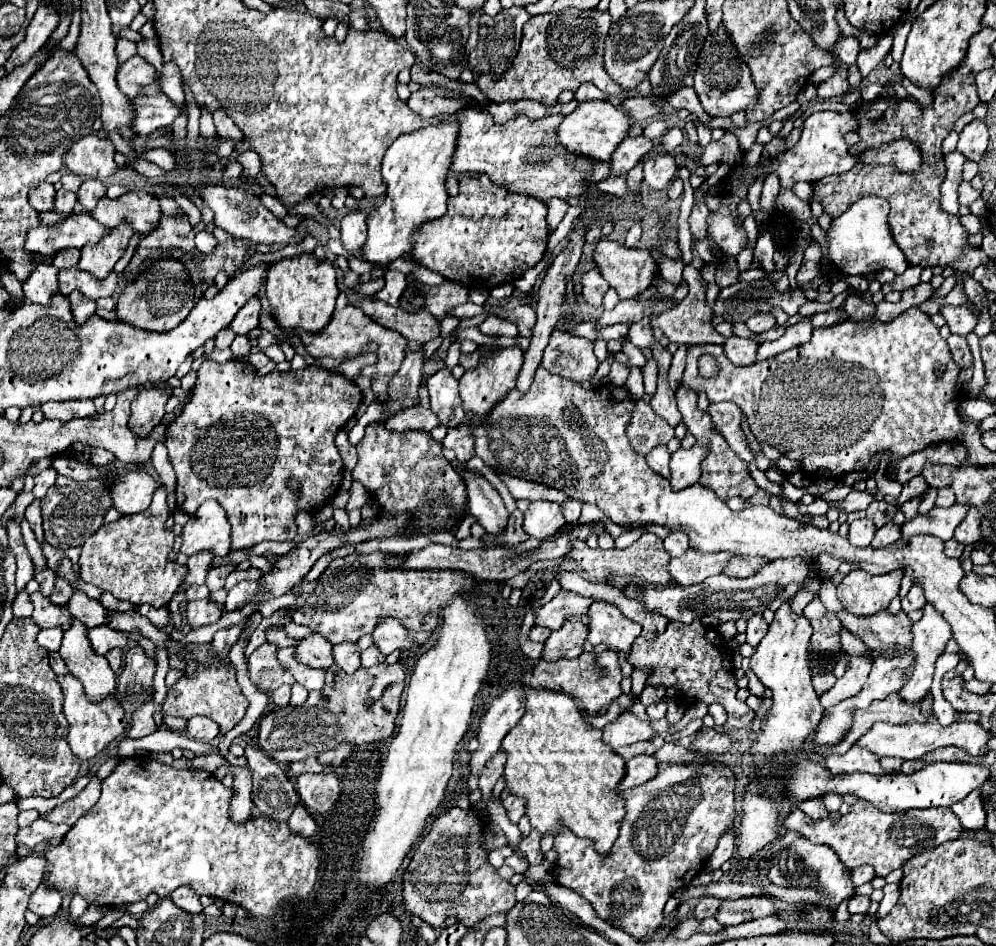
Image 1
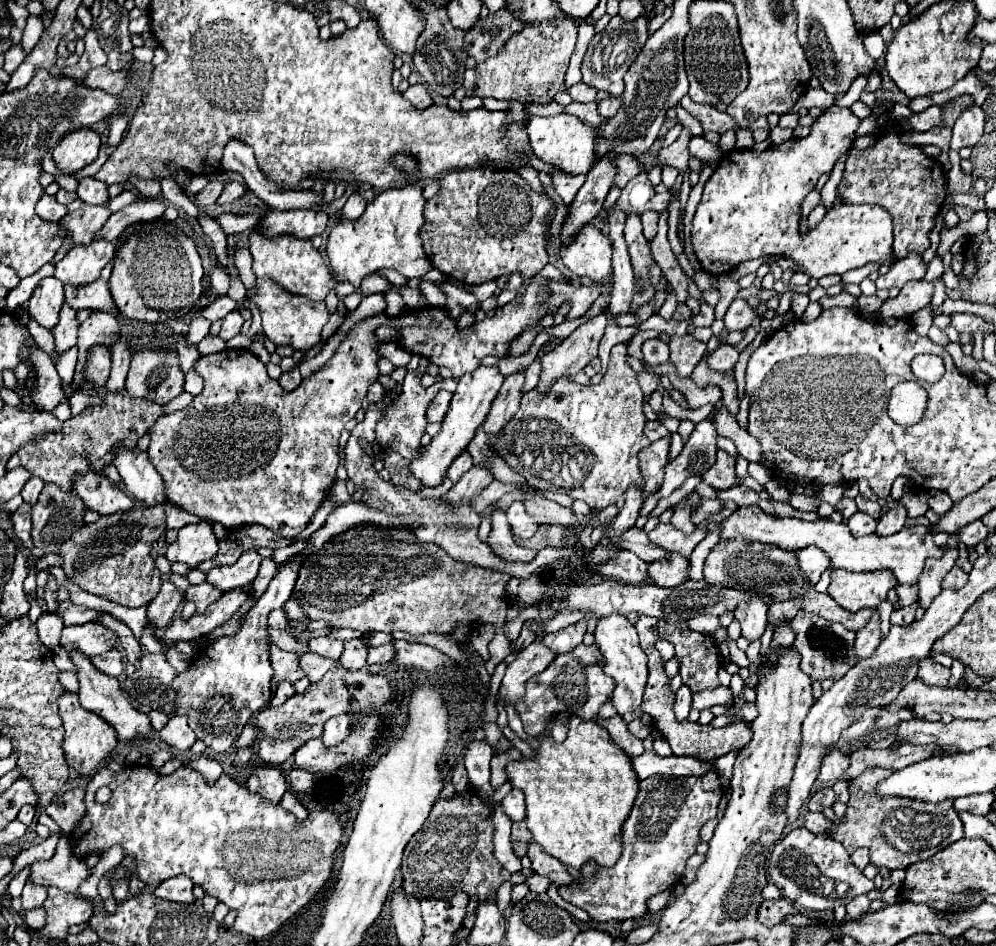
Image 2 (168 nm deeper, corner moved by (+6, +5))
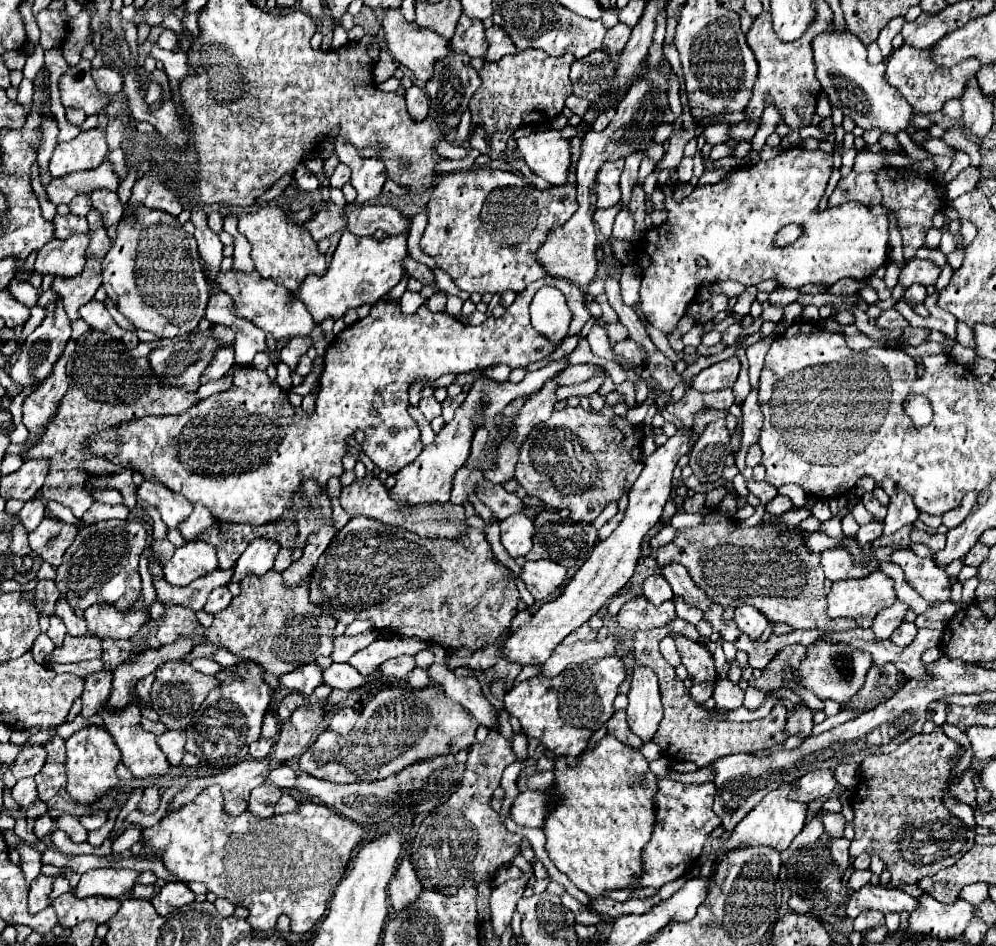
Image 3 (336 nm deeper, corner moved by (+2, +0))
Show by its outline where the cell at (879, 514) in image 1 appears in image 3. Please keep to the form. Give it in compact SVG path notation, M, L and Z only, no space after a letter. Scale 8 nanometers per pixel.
M864 493L864 495L862 495L862 503L864 503L864 507L874 515L874 519L882 521L882 519L886 517L886 507L874 497L874 493Z

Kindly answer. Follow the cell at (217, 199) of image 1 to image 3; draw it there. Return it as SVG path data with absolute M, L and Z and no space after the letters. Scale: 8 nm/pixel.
M320 187L319 189L328 207L326 207L326 211L316 213L312 221L304 223L304 227L310 231L310 235L314 237L314 241L320 241L324 237L330 237L336 231L344 231L346 229L346 219L342 217L342 209L344 207L332 203L329 198L329 187Z

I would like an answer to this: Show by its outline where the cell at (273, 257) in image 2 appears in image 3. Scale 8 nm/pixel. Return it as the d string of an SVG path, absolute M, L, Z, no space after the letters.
M260 205L252 211L240 213L238 231L252 245L252 259L254 259L256 271L266 279L278 281L278 285L290 289L292 293L302 285L306 275L310 275L310 273L324 275L326 273L326 257L318 251L316 241L310 237L310 233L304 229L304 225L290 221L290 211L286 211L282 207Z

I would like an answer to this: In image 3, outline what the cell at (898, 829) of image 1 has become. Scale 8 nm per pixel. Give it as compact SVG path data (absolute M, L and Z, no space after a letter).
M942 727L930 735L914 735L888 755L868 755L862 763L862 789L852 795L854 833L850 857L860 853L878 853L892 873L894 887L918 883L924 877L954 865L972 845L974 829L958 821L942 803L942 791L948 787L948 775L960 745L950 739Z

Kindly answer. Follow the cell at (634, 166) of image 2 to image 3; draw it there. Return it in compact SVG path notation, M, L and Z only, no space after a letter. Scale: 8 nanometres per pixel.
M624 159L606 161L602 169L598 169L598 181L594 185L596 193L596 209L608 209L620 201L620 173L624 169Z

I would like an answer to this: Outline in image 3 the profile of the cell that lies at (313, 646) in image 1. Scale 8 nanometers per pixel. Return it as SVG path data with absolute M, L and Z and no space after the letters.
M364 631L360 635L342 635L334 639L334 653L332 659L336 663L346 663L356 651L366 649L378 637L376 631Z

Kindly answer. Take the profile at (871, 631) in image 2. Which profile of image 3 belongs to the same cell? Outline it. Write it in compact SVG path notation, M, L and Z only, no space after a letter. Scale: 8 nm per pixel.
M894 601L894 605L882 609L872 623L872 631L876 639L890 639L892 631L904 621L906 611L908 611L908 605L902 601Z

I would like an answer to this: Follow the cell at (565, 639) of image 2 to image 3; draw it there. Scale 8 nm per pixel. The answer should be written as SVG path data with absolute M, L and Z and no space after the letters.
M584 623L582 627L574 629L574 631L564 639L564 643L570 645L570 643L576 643L576 641L594 641L594 639L596 639L596 631L594 631L588 623Z

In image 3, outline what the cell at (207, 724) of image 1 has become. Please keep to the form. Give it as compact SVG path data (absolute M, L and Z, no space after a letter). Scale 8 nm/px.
M166 731L158 737L158 747L170 761L170 765L178 765L184 757L184 743L186 743L186 733L184 731Z

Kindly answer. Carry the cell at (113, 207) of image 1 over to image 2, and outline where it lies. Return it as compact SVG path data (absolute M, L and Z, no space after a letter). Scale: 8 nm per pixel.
M82 204L76 212L68 212L62 218L66 232L74 234L74 244L90 244L96 230L104 226L110 216L108 204Z

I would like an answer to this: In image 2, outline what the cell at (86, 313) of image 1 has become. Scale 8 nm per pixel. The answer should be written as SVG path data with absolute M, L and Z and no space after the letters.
M68 304L62 306L62 312L60 312L60 320L58 324L52 328L52 334L56 338L56 350L68 350L76 344L76 332L78 332L78 318L76 318L76 312L74 308L70 308Z

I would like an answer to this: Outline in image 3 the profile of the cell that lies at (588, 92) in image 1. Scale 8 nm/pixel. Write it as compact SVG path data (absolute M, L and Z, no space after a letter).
M570 95L570 97L566 99L566 107L568 107L574 115L582 117L582 115L588 111L588 101L586 101L586 99L578 99L576 95Z

